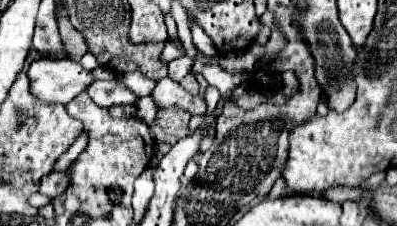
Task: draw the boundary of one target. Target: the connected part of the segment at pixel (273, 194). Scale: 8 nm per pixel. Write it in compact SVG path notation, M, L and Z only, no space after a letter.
M280 176L276 180L273 188L271 189L271 191L268 194L268 196L266 197L266 199L274 200L274 199L277 199L279 197L288 196L291 194L292 194L292 192L290 191L290 189L288 189L288 187L286 187L286 184L284 183L283 177Z

